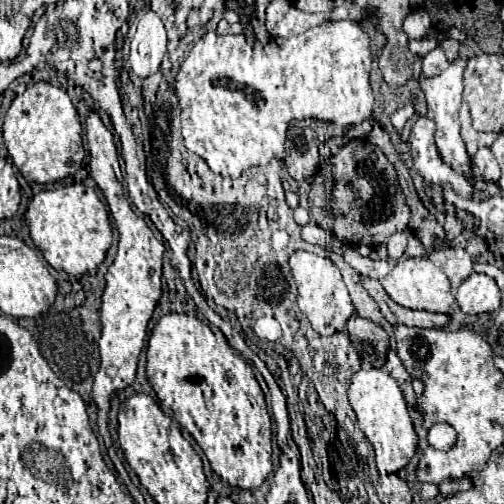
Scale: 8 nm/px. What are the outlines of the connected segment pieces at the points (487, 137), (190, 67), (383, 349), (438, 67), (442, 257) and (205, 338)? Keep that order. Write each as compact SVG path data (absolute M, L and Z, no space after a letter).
M463 104L459 118L461 118L461 136L463 136L465 144L467 144L469 156L475 156L475 152L477 152L481 146L491 146L491 144L495 142L495 138L497 138L495 134L481 134L481 132L473 130L467 104Z
M325 22L321 26L309 28L307 32L293 36L293 38L273 38L271 42L267 42L263 46L263 56L257 54L257 60L265 60L265 84L263 82L247 82L245 80L245 36L239 34L227 34L227 36L219 36L215 32L207 32L191 50L191 54L187 56L187 60L181 64L177 76L175 76L175 90L179 96L179 104L181 104L181 132L183 132L183 142L185 146L195 152L197 156L201 156L209 168L221 176L241 176L241 172L245 172L251 166L265 166L269 164L271 158L283 160L285 158L285 130L287 124L291 120L323 120L323 122L333 122L339 126L349 126L349 124L361 124L371 116L371 108L373 108L373 92L369 81L370 70L372 65L372 53L370 50L370 39L361 30L361 26L357 22Z
M355 314L347 324L347 334L365 364L373 368L385 366L389 340L387 332L379 324L373 324L371 320L365 320Z
M437 46L435 50L431 50L425 58L423 58L423 76L431 78L437 76L439 72L443 72L449 66L449 60L445 58L443 50Z
M445 248L445 250L437 250L429 256L429 260L447 274L453 290L457 290L457 286L469 276L473 274L473 262L471 256L463 250L463 248Z
M187 314L163 316L155 324L147 344L147 380L153 386L161 406L167 406L173 412L173 418L193 436L209 458L211 468L225 482L229 482L229 486L253 490L265 482L273 470L273 432L263 390L255 380L251 366L225 340L219 340L207 324Z

